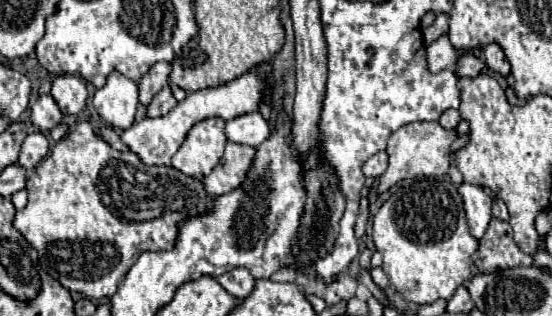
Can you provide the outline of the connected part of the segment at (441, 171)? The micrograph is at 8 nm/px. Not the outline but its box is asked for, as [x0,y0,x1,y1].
[378,123,458,193]

